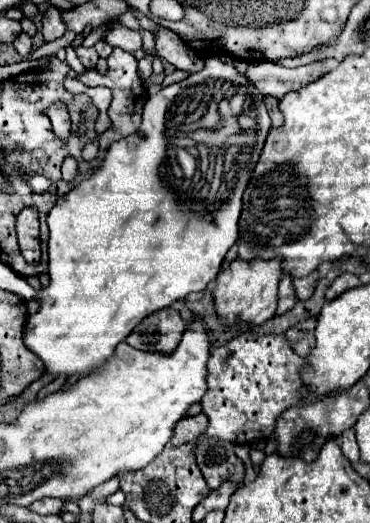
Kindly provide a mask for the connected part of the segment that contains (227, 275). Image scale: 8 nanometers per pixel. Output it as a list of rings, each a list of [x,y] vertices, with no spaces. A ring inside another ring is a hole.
[[[235,259],[231,261],[229,269],[223,269],[217,275],[217,287],[213,291],[215,297],[215,307],[217,307],[217,315],[221,319],[221,323],[229,325],[229,323],[255,323],[261,325],[265,323],[269,317],[275,315],[277,311],[277,287],[283,275],[283,261],[277,259],[253,259],[253,261],[245,261],[245,259]]]

